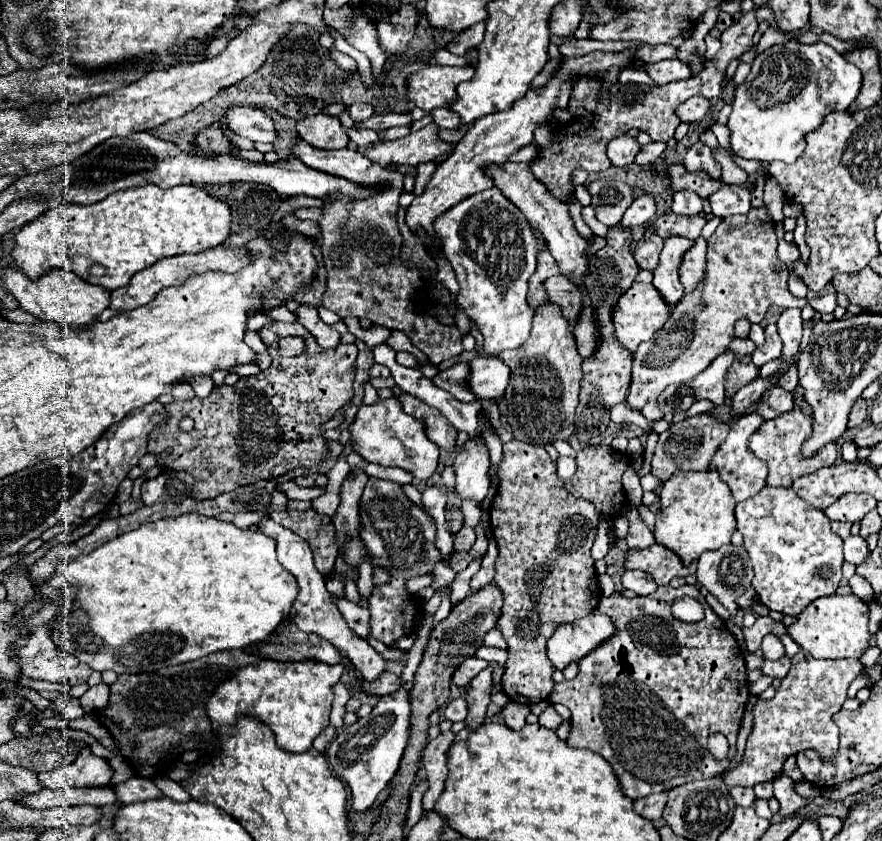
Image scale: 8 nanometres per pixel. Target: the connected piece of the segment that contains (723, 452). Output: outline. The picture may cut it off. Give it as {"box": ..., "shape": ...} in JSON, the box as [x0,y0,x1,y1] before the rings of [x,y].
{"box":[710,423,768,501],"shape":[[[734,423],[734,427],[730,429],[726,441],[718,447],[710,469],[716,469],[720,473],[720,477],[728,483],[728,487],[734,493],[736,501],[744,501],[748,497],[754,497],[764,485],[766,485],[766,475],[768,469],[764,465],[764,461],[760,461],[750,449],[748,449],[748,435],[754,433],[754,429],[760,427],[760,423]]]}

